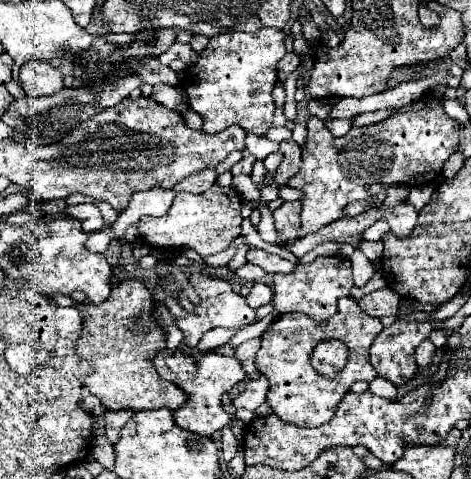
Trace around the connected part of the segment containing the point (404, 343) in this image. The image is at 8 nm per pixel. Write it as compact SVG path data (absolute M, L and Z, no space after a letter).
M397 318L391 326L383 328L383 332L373 340L369 356L371 356L371 364L377 370L379 376L391 380L393 384L401 386L403 382L407 382L409 378L415 376L417 372L417 362L415 362L415 348L429 338L433 330L433 320L425 320L425 322L411 322L411 320L401 320Z

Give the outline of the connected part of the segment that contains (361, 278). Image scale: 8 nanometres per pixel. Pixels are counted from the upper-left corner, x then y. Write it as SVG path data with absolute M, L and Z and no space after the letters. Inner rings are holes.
M355 250L349 260L351 260L351 264L353 264L355 286L365 286L365 284L369 282L369 278L375 274L375 268L371 266L371 262L367 260L367 256L365 256L361 250Z

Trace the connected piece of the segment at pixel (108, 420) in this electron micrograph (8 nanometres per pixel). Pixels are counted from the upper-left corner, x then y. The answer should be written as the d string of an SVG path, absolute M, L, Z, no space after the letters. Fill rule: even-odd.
M127 410L121 412L105 412L105 438L115 444L119 440L119 432L125 426L125 422L131 418L133 414Z

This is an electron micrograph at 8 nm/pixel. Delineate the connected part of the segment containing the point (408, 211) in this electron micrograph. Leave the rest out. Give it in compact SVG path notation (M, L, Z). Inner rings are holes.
M399 204L393 210L387 212L387 222L391 226L391 230L403 238L409 236L417 224L417 212L409 206L409 204Z

